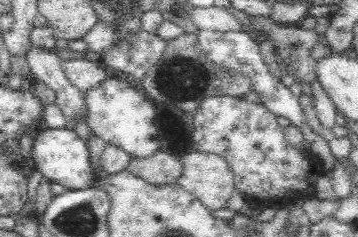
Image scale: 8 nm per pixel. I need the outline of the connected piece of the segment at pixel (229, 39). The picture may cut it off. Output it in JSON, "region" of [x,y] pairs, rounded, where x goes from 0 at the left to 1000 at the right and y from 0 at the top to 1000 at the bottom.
{"region":[[[550,122],[547,165],[564,215],[575,224],[581,249],[603,274],[651,291],[659,308],[679,308],[684,325],[704,346],[701,376],[726,392],[726,426],[757,468],[777,489],[802,494],[813,519],[832,527],[832,544],[849,565],[849,586],[869,620],[869,646],[888,667],[908,726],[930,717],[936,667],[919,629],[919,603],[899,586],[897,565],[877,565],[872,544],[855,515],[844,456],[832,435],[830,409],[816,397],[810,371],[802,367],[782,325],[768,325],[754,287],[732,245],[726,207],[721,203],[721,169],[709,160],[709,143],[682,122],[676,135],[662,131],[592,131],[589,122]]]}

